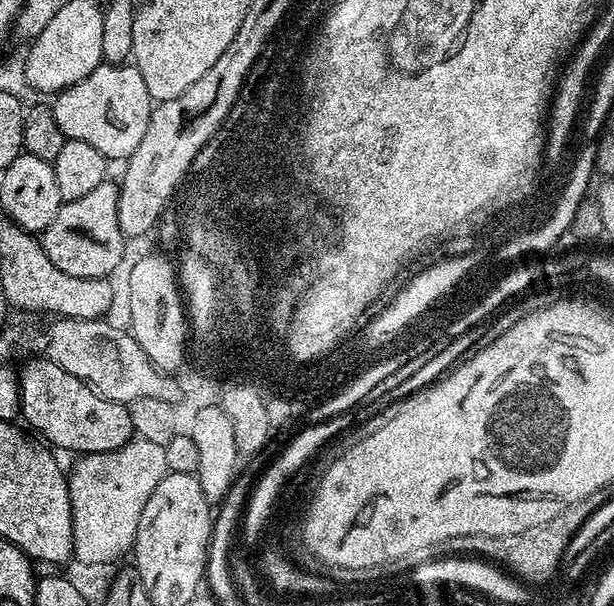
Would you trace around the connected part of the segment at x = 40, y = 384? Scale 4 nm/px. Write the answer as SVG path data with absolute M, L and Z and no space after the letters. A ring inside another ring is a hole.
M45 358L28 361L20 368L20 383L20 416L39 432L37 435L47 445L55 449L63 448L64 451L76 452L75 454L110 452L129 443L135 435L127 405L110 401L54 361Z

